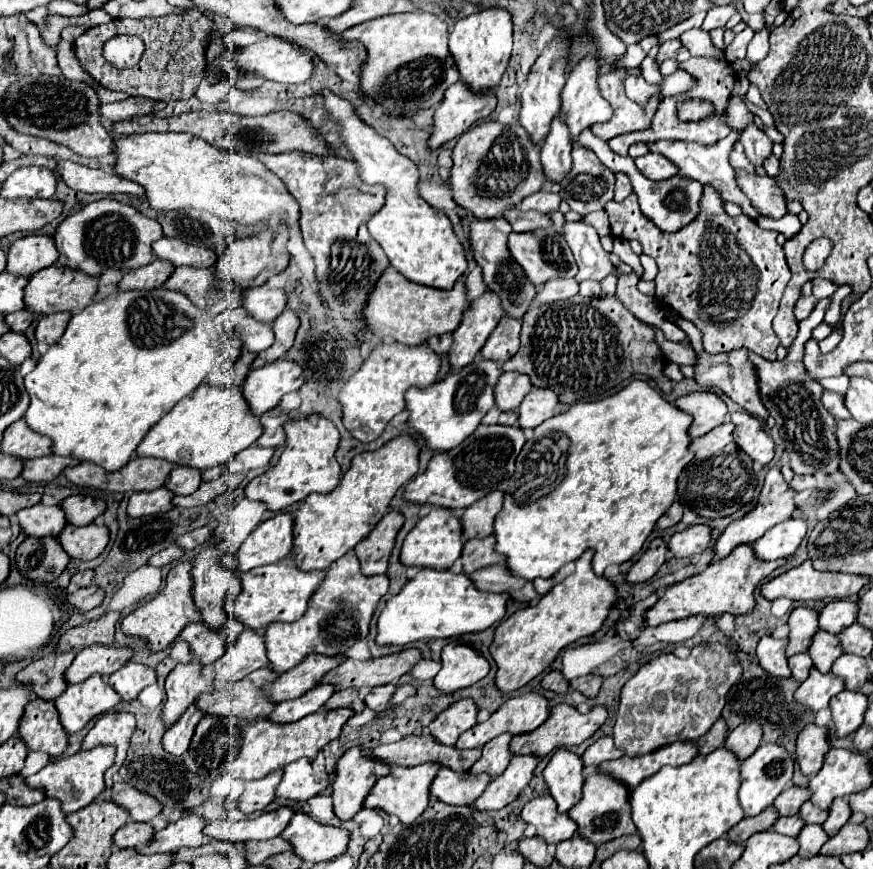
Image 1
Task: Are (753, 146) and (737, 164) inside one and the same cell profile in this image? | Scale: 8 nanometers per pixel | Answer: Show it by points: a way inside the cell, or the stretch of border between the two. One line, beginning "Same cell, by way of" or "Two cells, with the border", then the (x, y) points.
Two cells, with the border (739, 143), (741, 143), (741, 145), (743, 146), (746, 158), (748, 158), (748, 160), (755, 166)

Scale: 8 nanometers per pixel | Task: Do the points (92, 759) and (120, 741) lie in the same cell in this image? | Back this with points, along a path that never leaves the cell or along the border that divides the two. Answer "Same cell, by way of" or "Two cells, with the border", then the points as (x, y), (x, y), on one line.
Two cells, with the border (81, 749), (91, 750), (92, 748), (101, 745), (112, 745), (116, 747), (117, 752), (115, 764), (105, 773), (105, 783), (107, 787)

